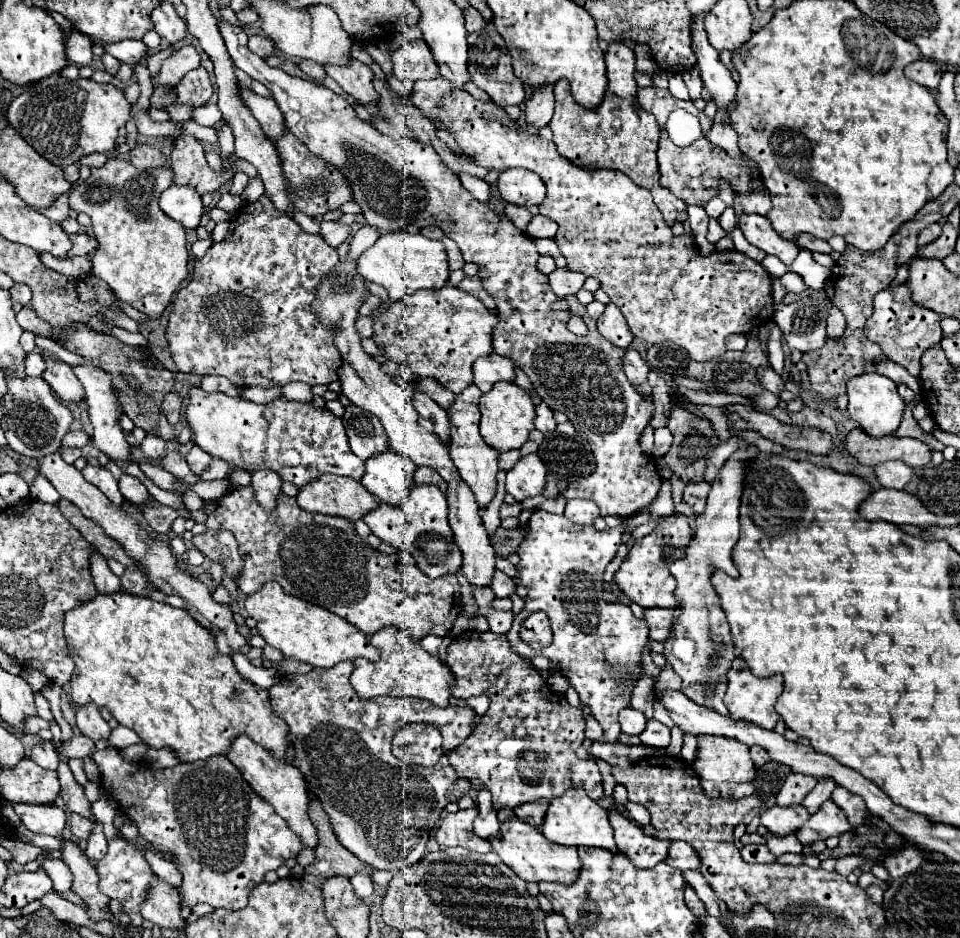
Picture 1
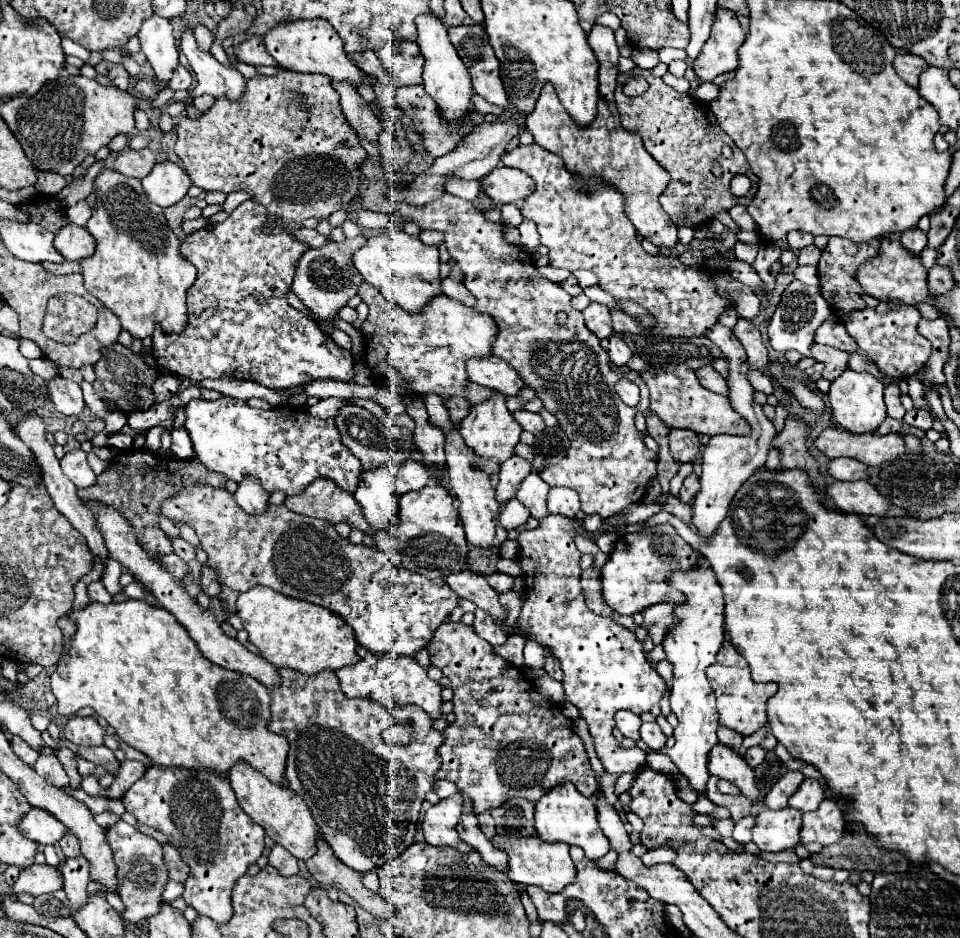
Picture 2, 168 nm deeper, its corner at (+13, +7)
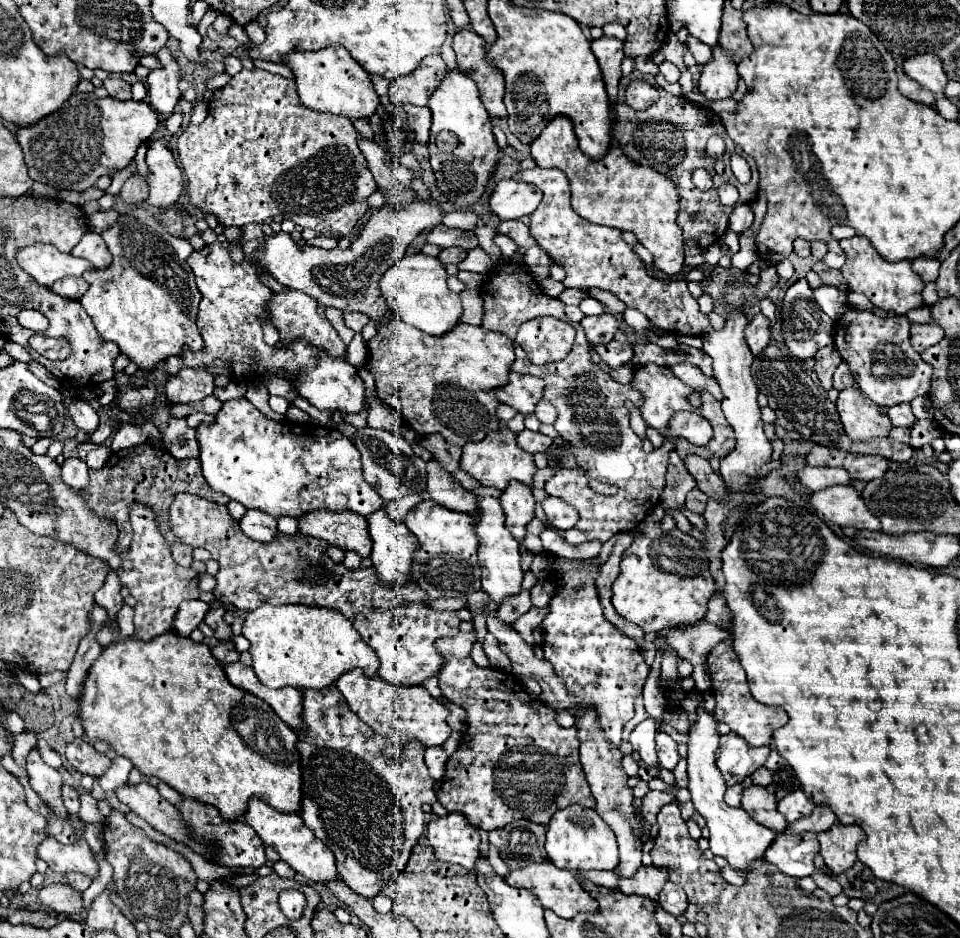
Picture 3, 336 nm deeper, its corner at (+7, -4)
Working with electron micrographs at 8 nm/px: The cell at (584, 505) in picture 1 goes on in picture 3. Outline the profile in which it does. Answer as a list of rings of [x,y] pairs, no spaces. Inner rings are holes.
[[[548,496],[542,502],[542,508],[544,508],[546,516],[548,516],[548,522],[552,522],[552,526],[558,528],[558,530],[574,528],[574,524],[578,522],[578,514],[564,500],[558,500],[558,498]]]

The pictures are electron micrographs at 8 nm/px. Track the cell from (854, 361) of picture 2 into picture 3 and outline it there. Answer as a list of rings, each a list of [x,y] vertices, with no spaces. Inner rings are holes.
[[[934,320],[928,322],[928,324],[912,324],[910,334],[912,334],[914,350],[930,348],[930,346],[938,344],[938,340],[942,340],[942,336],[944,336],[942,328]]]

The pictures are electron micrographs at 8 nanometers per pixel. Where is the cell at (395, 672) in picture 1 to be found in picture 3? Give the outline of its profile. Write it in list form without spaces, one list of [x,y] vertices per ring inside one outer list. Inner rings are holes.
[[[350,670],[342,674],[336,682],[338,690],[342,692],[346,704],[350,710],[364,722],[368,724],[376,734],[386,738],[386,746],[382,754],[388,760],[400,760],[404,756],[404,748],[408,742],[420,742],[424,748],[428,746],[442,746],[448,736],[450,736],[450,726],[446,724],[446,718],[450,710],[434,700],[428,690],[422,688],[394,688],[392,684],[386,684],[384,680],[376,680],[362,676],[358,670]]]

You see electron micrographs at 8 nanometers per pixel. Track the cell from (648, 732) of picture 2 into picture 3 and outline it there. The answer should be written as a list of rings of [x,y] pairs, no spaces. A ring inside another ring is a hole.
[[[666,732],[656,734],[656,752],[658,752],[658,758],[660,758],[660,766],[666,768],[666,770],[674,770],[676,764],[680,762],[678,744]]]

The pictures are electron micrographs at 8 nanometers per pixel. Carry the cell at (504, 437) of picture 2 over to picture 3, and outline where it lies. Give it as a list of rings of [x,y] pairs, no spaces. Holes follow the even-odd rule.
[[[502,426],[500,432],[490,434],[482,442],[466,444],[466,448],[462,448],[460,468],[464,472],[468,472],[474,480],[478,480],[482,486],[492,486],[492,488],[502,490],[502,492],[510,484],[510,480],[518,480],[518,482],[522,482],[526,486],[532,486],[532,478],[534,478],[534,472],[536,472],[534,458],[528,452],[522,452],[518,448],[516,434],[510,432],[506,426]]]

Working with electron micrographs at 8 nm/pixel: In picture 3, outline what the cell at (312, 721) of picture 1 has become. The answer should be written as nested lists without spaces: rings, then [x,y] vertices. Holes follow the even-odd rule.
[[[332,684],[324,690],[304,692],[304,724],[306,730],[298,732],[298,752],[302,756],[302,808],[300,816],[304,824],[320,838],[336,858],[340,880],[356,894],[372,900],[380,894],[382,886],[402,872],[408,864],[414,844],[424,830],[424,802],[436,802],[432,790],[434,780],[424,764],[424,748],[420,744],[408,744],[400,762],[390,762],[382,756],[382,736],[370,732],[354,712],[350,712],[344,696]]]

